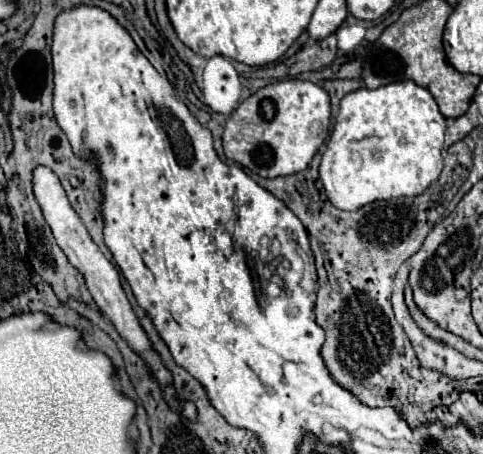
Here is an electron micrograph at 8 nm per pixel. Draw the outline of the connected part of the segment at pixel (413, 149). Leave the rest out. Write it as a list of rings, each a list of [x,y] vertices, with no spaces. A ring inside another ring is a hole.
[[[411,80],[347,94],[319,166],[331,204],[339,210],[359,210],[375,200],[423,194],[442,172],[441,152],[455,143],[447,132],[449,120],[455,118],[444,117],[431,92]]]

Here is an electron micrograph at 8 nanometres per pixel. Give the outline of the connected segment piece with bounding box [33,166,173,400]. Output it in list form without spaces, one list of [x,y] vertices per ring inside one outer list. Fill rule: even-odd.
[[[37,166],[33,174],[35,174],[35,178],[33,178],[33,192],[35,192],[35,198],[37,198],[37,202],[39,202],[41,208],[43,208],[43,216],[45,216],[45,220],[47,220],[47,224],[51,226],[53,236],[55,236],[59,248],[65,252],[65,256],[69,258],[69,262],[73,264],[73,268],[77,268],[77,270],[83,274],[83,278],[85,278],[85,282],[87,282],[87,288],[89,288],[89,292],[91,292],[91,296],[93,296],[93,300],[95,300],[95,304],[97,304],[97,308],[115,324],[117,332],[129,342],[129,346],[131,346],[137,354],[141,354],[141,356],[147,360],[147,364],[149,364],[149,368],[153,370],[155,378],[157,378],[161,384],[165,384],[165,398],[171,400],[171,398],[173,398],[171,374],[169,374],[169,370],[161,364],[159,356],[151,350],[151,344],[149,344],[149,340],[147,340],[143,328],[139,326],[139,320],[137,320],[135,312],[131,310],[131,304],[129,304],[127,298],[125,298],[125,292],[123,292],[121,282],[119,282],[119,272],[115,270],[115,266],[101,254],[101,250],[99,250],[99,248],[95,246],[95,242],[91,240],[91,236],[89,236],[89,232],[87,232],[83,220],[81,220],[81,218],[77,216],[77,212],[71,208],[71,204],[69,204],[69,200],[67,200],[67,194],[65,194],[65,190],[63,190],[63,186],[61,186],[61,182],[59,182],[59,178],[57,178],[49,168],[45,168],[45,166]]]

